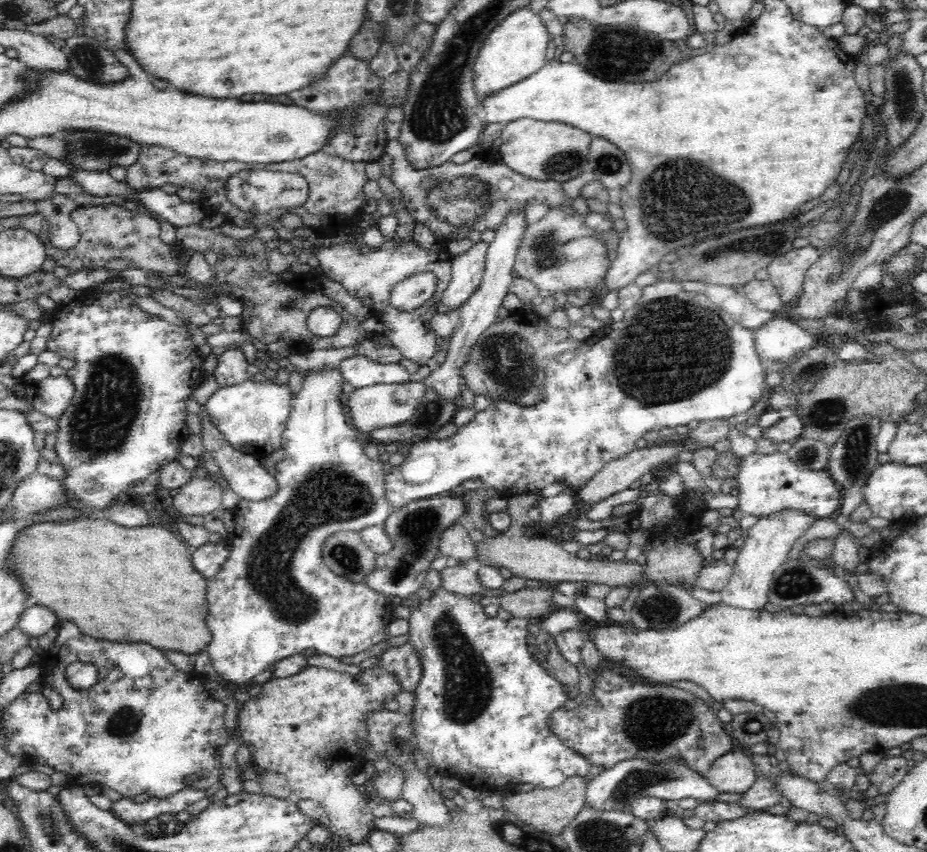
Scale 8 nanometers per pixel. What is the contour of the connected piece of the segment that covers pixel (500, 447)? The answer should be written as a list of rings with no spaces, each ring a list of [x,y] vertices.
[[[656,280],[654,286],[644,288],[644,296],[642,302],[636,304],[634,308],[630,308],[626,312],[626,318],[620,322],[612,322],[610,326],[596,326],[594,336],[590,336],[588,340],[582,342],[580,348],[570,350],[560,354],[558,358],[554,358],[548,368],[546,368],[546,386],[544,386],[544,400],[536,406],[530,408],[520,408],[518,402],[510,402],[510,400],[494,400],[486,410],[476,412],[476,416],[466,422],[464,426],[458,428],[456,434],[452,434],[450,438],[444,440],[416,440],[410,442],[404,448],[404,462],[400,466],[388,466],[386,472],[386,502],[388,506],[392,506],[392,510],[406,506],[408,502],[416,502],[416,500],[424,500],[424,498],[434,498],[434,496],[442,496],[442,494],[450,494],[454,488],[462,486],[468,480],[482,480],[486,488],[492,488],[492,492],[500,498],[512,498],[516,494],[528,494],[528,490],[542,490],[548,484],[562,484],[566,488],[582,488],[584,484],[588,484],[608,462],[626,456],[630,450],[636,450],[636,442],[640,438],[644,438],[646,432],[650,430],[662,430],[664,426],[668,428],[676,428],[676,426],[686,426],[692,420],[698,422],[706,422],[706,420],[728,420],[730,416],[746,416],[746,412],[750,412],[766,394],[766,368],[758,348],[756,348],[756,334],[750,334],[746,330],[742,330],[736,320],[724,312],[718,304],[714,304],[708,296],[704,294],[694,294],[694,292],[684,292],[680,288],[680,284],[676,282],[660,282]]]

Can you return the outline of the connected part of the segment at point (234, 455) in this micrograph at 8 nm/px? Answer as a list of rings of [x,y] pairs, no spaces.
[[[202,418],[202,424],[204,424],[204,434],[202,434],[204,446],[208,448],[210,456],[216,460],[222,478],[228,480],[230,490],[234,490],[242,500],[250,500],[250,502],[266,502],[266,500],[272,500],[278,494],[278,490],[280,490],[280,486],[276,482],[276,476],[272,476],[264,468],[264,464],[260,460],[256,460],[254,456],[248,456],[248,454],[242,454],[240,450],[236,450],[230,444],[228,436],[216,424],[212,424],[206,418]]]

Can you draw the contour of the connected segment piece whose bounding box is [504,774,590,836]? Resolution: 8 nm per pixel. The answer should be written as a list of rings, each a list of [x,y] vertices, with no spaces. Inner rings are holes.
[[[576,774],[576,776],[568,778],[562,786],[556,786],[550,790],[542,790],[542,788],[534,788],[530,792],[514,792],[512,790],[512,796],[504,802],[504,810],[512,812],[514,816],[518,816],[528,826],[534,826],[544,834],[556,836],[556,834],[562,834],[566,830],[566,826],[570,826],[570,822],[574,822],[576,816],[588,804],[588,796],[586,796],[588,784],[590,784],[588,776]]]

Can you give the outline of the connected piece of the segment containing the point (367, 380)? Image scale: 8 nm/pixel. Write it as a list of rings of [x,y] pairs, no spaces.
[[[358,354],[354,358],[344,360],[340,366],[342,366],[344,378],[348,380],[348,384],[356,386],[358,390],[364,390],[370,386],[406,384],[412,380],[408,370],[398,362],[378,364],[366,356],[358,356]]]

